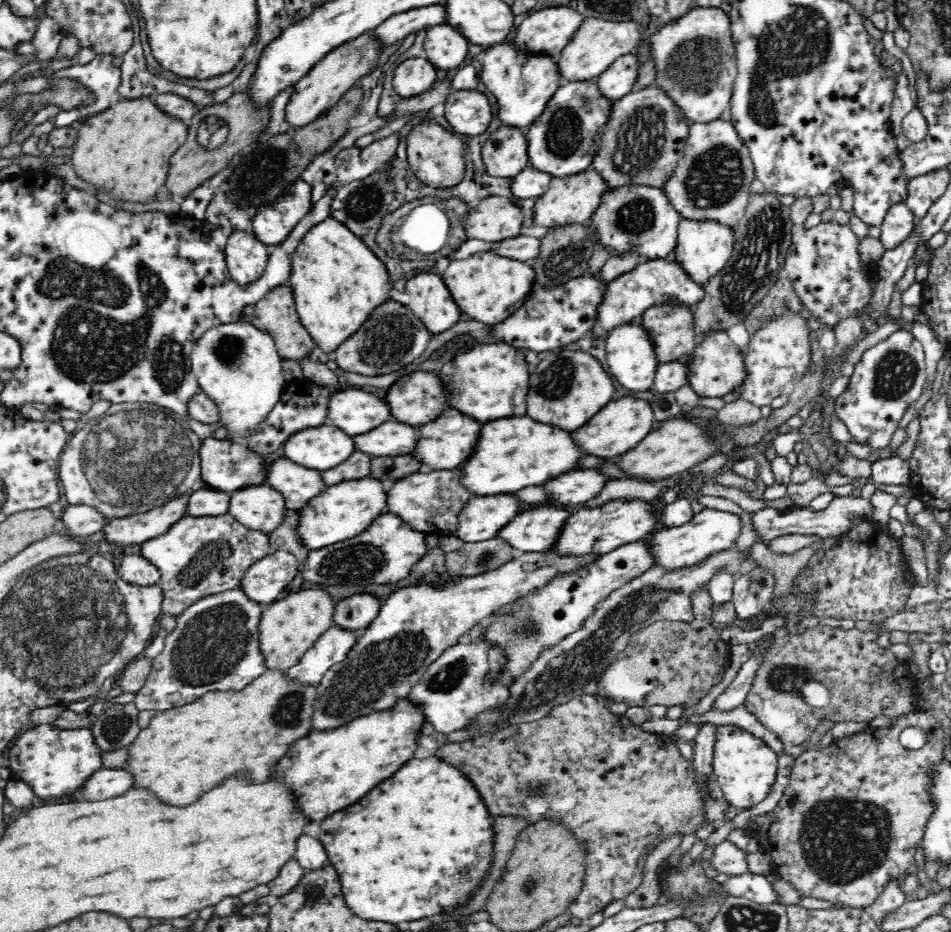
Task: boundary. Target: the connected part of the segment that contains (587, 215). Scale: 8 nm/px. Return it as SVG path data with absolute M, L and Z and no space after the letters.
M592 166L578 174L553 178L548 190L537 199L535 205L536 226L548 230L554 225L589 222L601 206L602 197L611 189L602 174Z

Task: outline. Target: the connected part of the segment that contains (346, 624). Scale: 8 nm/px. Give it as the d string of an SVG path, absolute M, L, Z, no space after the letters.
M354 593L340 600L334 610L334 621L347 630L365 630L379 618L383 599L373 594Z

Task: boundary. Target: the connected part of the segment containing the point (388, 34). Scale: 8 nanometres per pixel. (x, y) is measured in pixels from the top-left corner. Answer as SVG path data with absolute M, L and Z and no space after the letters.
M446 1L397 12L375 29L386 46L391 46L411 32L444 23L446 23Z

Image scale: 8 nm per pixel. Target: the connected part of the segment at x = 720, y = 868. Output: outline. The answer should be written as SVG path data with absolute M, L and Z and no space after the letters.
M725 839L715 846L712 852L712 859L707 867L716 873L740 876L748 873L748 851L738 848L732 840Z

